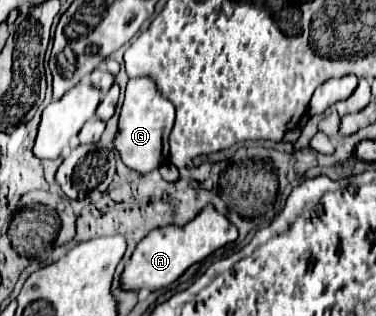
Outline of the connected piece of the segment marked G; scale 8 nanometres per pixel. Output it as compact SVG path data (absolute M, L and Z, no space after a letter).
M148 76L130 78L126 86L124 106L118 120L120 132L116 134L114 140L116 150L122 156L122 162L140 174L148 174L156 170L164 162L166 132L172 130L172 124L174 124L174 106L168 98L160 94L160 88Z

